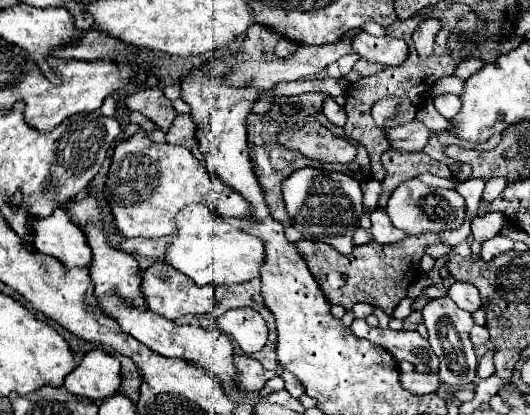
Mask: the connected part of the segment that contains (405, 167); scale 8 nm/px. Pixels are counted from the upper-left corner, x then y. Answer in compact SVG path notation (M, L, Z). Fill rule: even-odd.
M388 149L382 153L382 163L386 167L386 179L382 181L382 195L378 205L384 207L386 199L390 197L390 193L404 181L418 177L420 173L432 173L438 177L452 177L452 171L446 163L434 161L430 159L424 151L414 151L414 153L406 153L406 151L396 151L396 149Z

